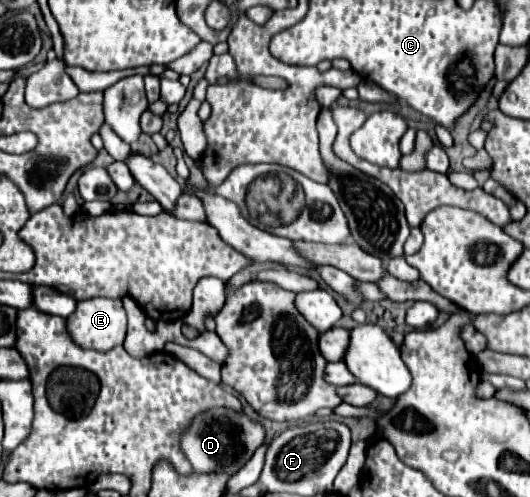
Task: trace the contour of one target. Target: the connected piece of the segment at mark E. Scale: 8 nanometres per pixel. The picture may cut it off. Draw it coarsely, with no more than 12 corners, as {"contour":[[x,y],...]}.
{"contour":[[90,298],[66,318],[82,348],[126,338],[122,300]]}

